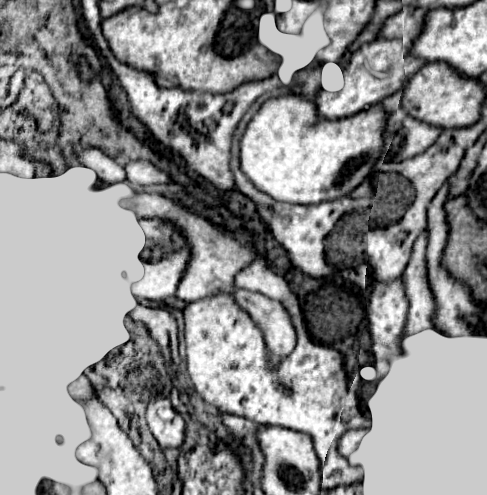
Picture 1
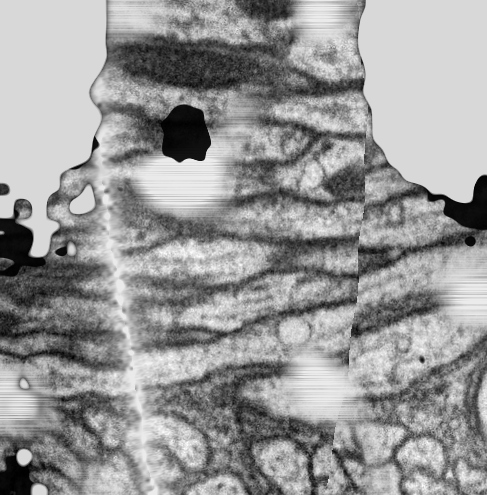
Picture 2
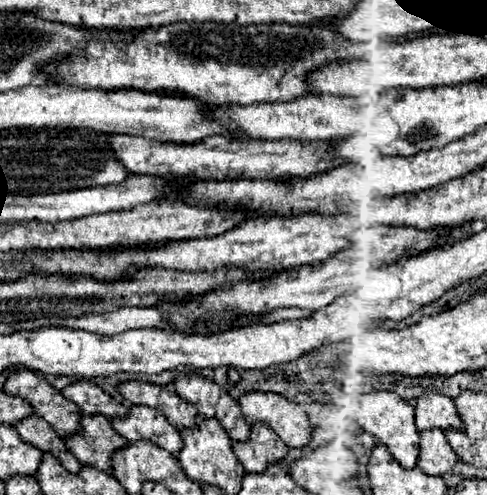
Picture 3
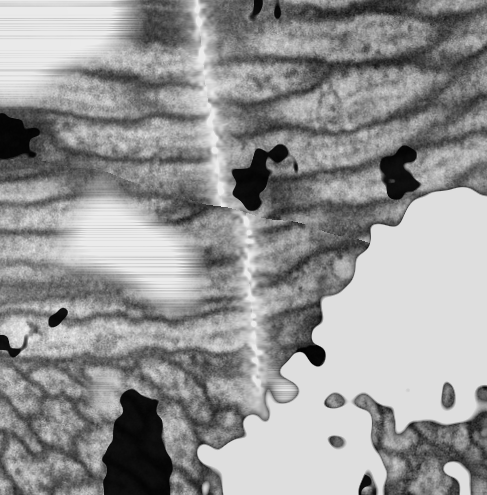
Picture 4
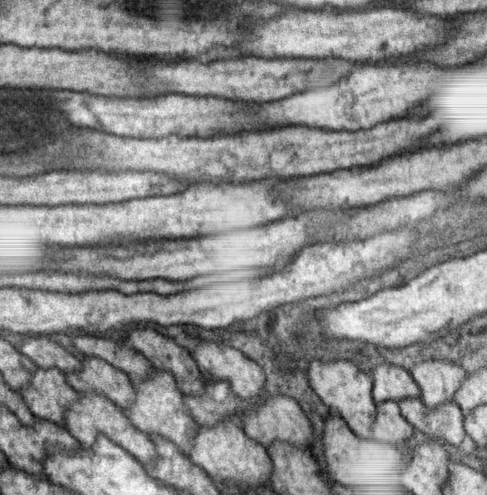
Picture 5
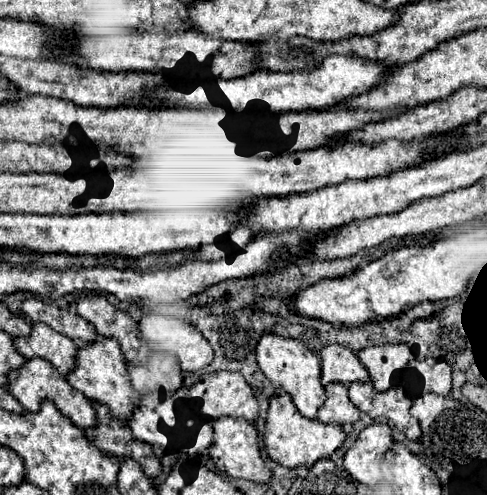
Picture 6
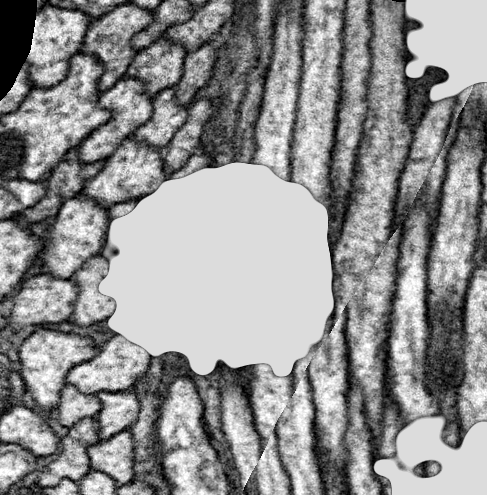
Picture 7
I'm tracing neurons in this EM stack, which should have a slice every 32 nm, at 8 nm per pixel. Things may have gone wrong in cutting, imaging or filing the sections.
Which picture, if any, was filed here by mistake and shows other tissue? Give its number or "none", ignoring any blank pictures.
1

